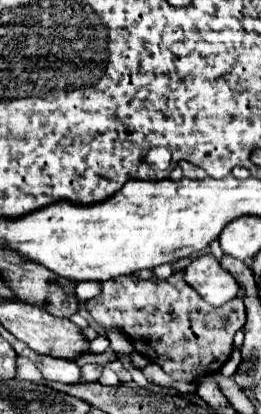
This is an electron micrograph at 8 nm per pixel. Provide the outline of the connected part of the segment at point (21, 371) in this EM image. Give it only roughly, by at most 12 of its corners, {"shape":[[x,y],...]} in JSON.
{"shape":[[18,356],[16,378],[40,382],[42,374],[28,358]]}

